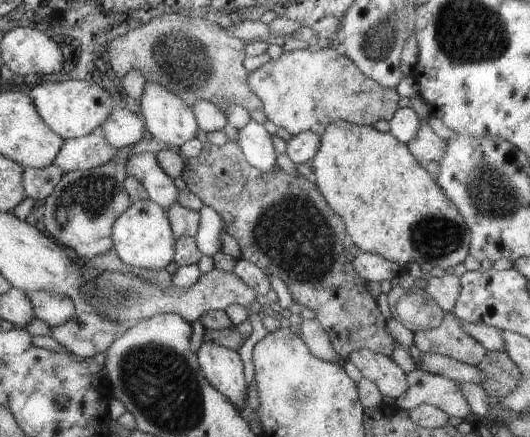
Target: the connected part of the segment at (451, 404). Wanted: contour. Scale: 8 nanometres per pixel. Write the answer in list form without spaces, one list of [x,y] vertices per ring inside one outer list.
[[[420,369],[409,371],[406,380],[407,391],[393,401],[394,408],[409,411],[418,405],[427,404],[438,407],[448,417],[453,415],[463,420],[469,415],[469,405],[456,381]]]

